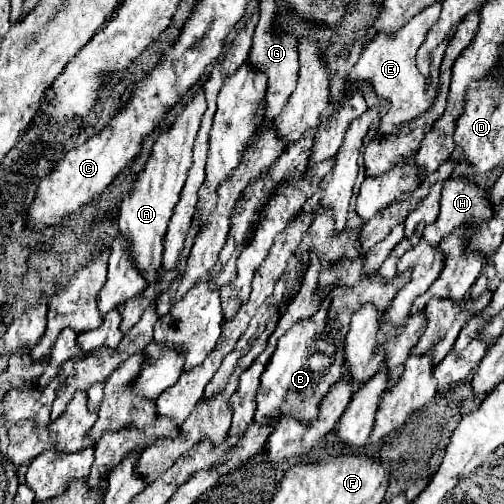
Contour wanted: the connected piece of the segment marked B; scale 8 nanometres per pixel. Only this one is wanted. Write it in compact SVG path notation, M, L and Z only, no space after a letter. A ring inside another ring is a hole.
M324 301L310 319L294 323L286 335L278 339L276 351L262 373L262 385L256 395L258 407L254 419L258 423L280 419L282 415L292 415L302 423L310 423L314 417L318 417L320 401L342 375L346 333L352 317L350 309L340 309L334 317L330 317L328 305L330 301Z

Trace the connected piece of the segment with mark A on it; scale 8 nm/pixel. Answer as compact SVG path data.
M200 87L198 93L192 97L192 101L176 115L172 127L158 135L142 173L138 175L136 183L130 187L130 191L126 193L120 205L120 219L118 219L120 233L128 239L132 261L144 273L148 283L156 281L156 271L160 267L164 251L166 227L176 203L180 201L180 191L184 187L188 169L192 165L192 147L204 111L206 111L206 99L204 99L204 89Z

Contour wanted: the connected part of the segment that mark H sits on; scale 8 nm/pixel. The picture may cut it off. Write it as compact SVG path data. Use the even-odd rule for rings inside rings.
M460 177L460 179L446 179L444 181L444 189L442 189L442 197L440 197L440 215L438 215L436 223L426 225L424 239L430 245L438 245L442 237L446 237L448 233L452 233L454 229L458 229L462 225L470 225L468 237L472 237L478 231L478 225L482 221L490 221L492 213L494 213L494 207L490 205L488 191L478 189L476 183L472 183L472 181L464 179L464 177Z

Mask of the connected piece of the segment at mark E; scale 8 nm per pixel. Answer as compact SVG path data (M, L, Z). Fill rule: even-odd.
M430 5L430 7L422 9L422 13L414 15L396 33L384 33L384 31L376 33L370 39L370 43L366 45L360 61L354 65L350 79L352 81L370 81L374 85L376 93L390 101L388 113L380 121L380 133L386 133L386 135L396 133L404 123L408 123L410 119L414 119L430 109L434 95L436 95L436 87L438 87L438 69L442 63L442 55L444 55L444 49L454 33L450 33L450 37L446 37L446 41L442 41L442 45L438 45L438 49L434 49L434 53L432 53L430 85L426 83L426 77L416 67L416 51L424 43L426 33L438 21L438 17L440 17L440 5Z

